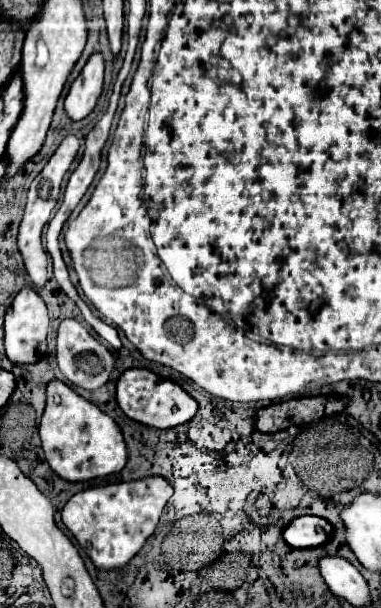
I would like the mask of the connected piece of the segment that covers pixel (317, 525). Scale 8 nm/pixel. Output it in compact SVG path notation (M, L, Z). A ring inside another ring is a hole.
M297 517L283 529L283 539L291 547L307 549L327 543L331 533L331 525L321 517Z

